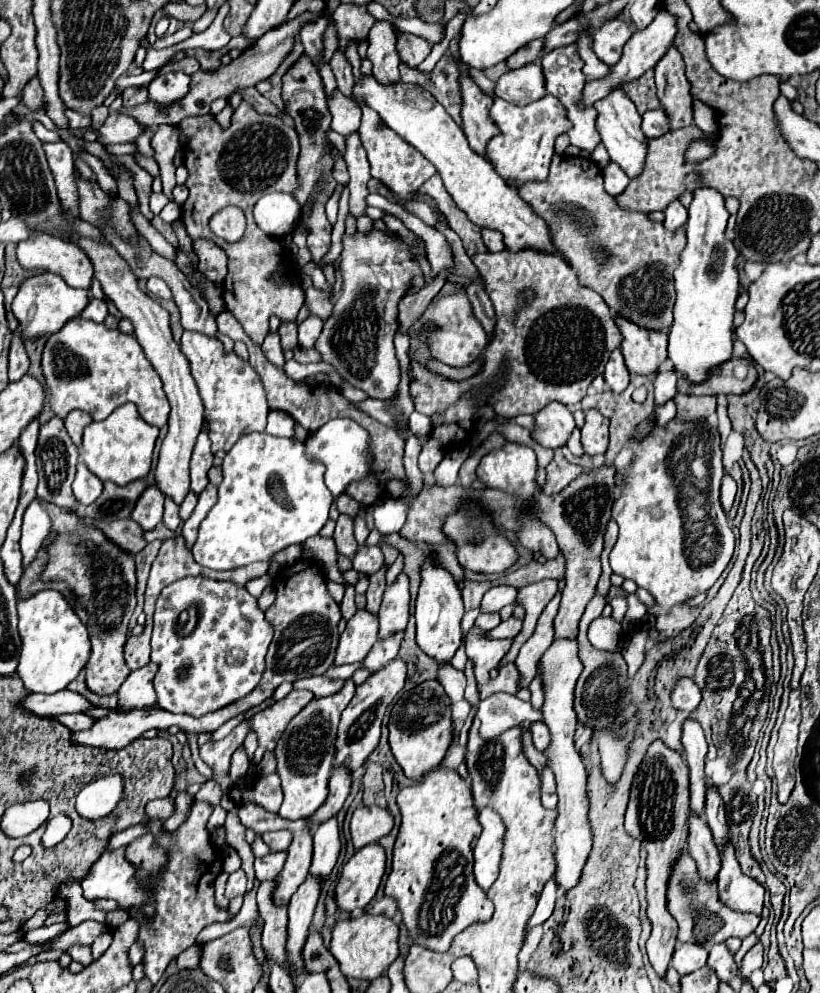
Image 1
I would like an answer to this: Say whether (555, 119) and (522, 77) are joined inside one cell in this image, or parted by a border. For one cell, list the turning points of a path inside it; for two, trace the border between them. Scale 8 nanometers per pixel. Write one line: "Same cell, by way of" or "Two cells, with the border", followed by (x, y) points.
Two cells, with the border (496, 97), (517, 106), (526, 106), (531, 102), (539, 101), (539, 98), (545, 96), (546, 93)

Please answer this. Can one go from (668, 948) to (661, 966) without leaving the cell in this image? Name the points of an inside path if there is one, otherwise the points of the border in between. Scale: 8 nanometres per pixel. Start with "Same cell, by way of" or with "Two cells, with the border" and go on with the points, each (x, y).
Same cell, by way of (661, 957)

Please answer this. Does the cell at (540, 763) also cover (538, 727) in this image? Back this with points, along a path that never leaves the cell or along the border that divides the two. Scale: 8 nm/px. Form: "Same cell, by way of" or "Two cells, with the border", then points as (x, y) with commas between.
Two cells, with the border (530, 731), (530, 733), (532, 734), (533, 746), (539, 752), (544, 753)

